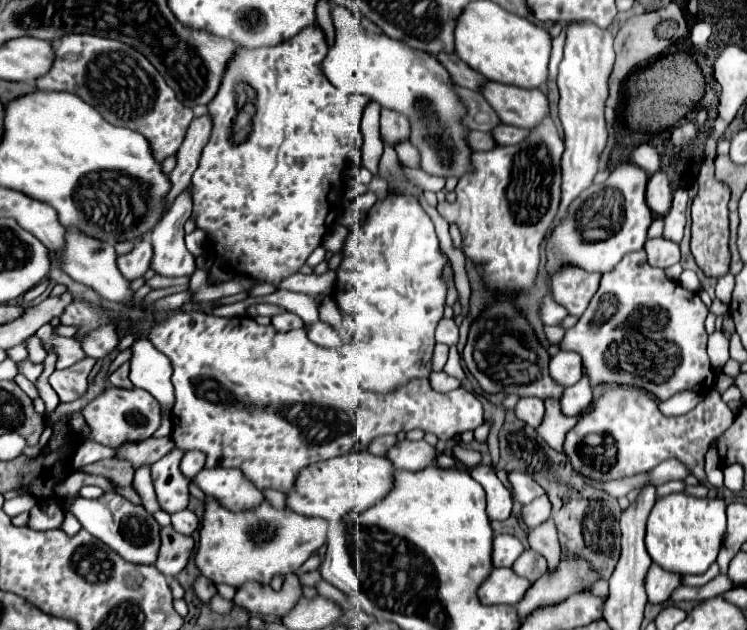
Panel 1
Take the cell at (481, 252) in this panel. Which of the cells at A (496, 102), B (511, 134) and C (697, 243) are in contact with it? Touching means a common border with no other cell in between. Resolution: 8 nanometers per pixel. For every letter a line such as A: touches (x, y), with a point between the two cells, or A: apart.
A: touches (538, 122)
B: touches (515, 143)
C: apart

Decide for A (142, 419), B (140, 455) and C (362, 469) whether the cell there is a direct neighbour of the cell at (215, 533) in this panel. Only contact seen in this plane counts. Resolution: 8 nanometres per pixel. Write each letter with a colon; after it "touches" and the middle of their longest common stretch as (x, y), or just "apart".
A: apart
B: apart
C: touches (305, 515)

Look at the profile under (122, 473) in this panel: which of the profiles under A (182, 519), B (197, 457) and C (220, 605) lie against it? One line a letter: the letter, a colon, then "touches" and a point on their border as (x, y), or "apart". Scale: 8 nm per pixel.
A: apart
B: apart
C: apart

